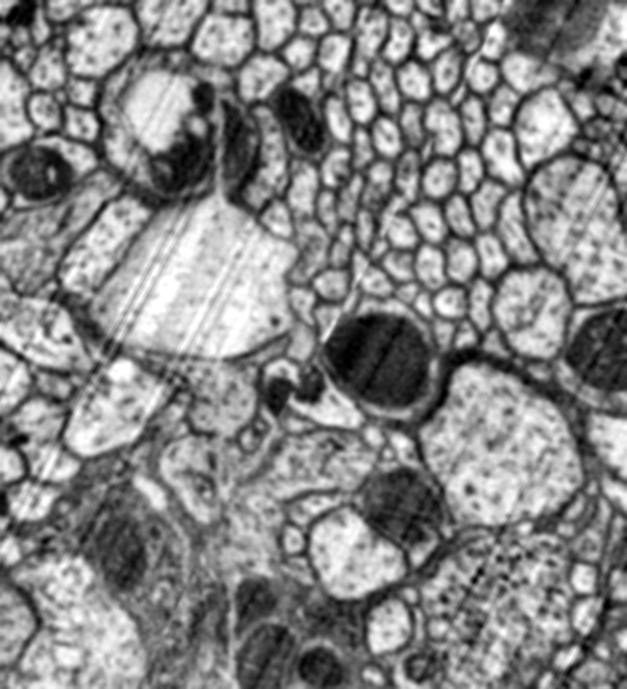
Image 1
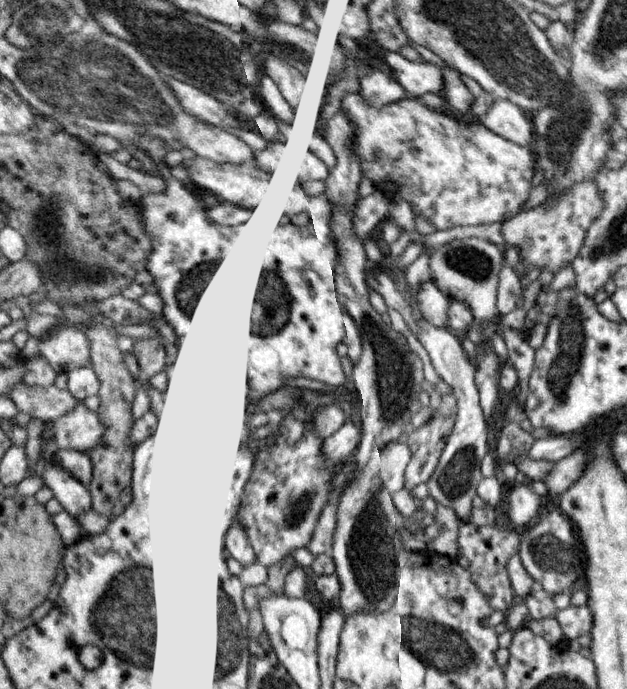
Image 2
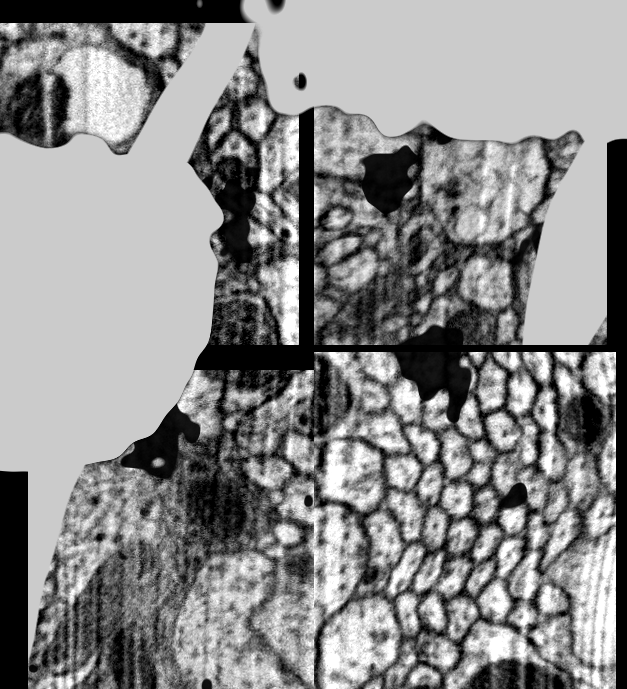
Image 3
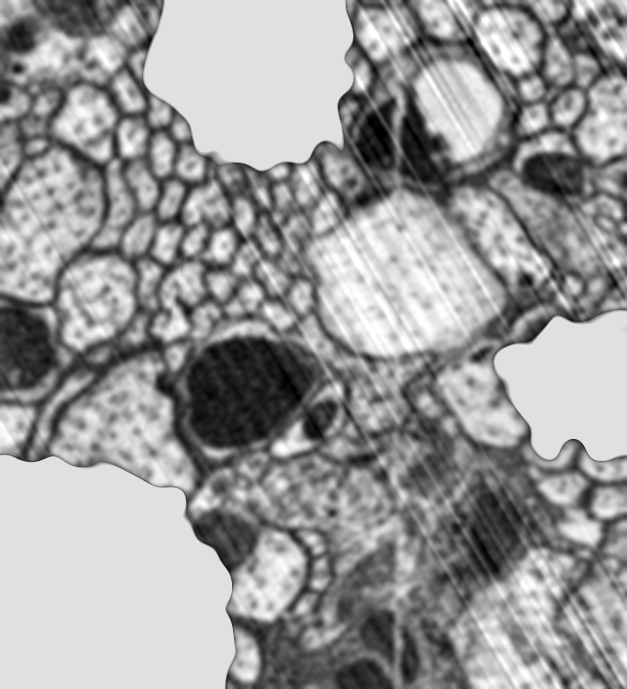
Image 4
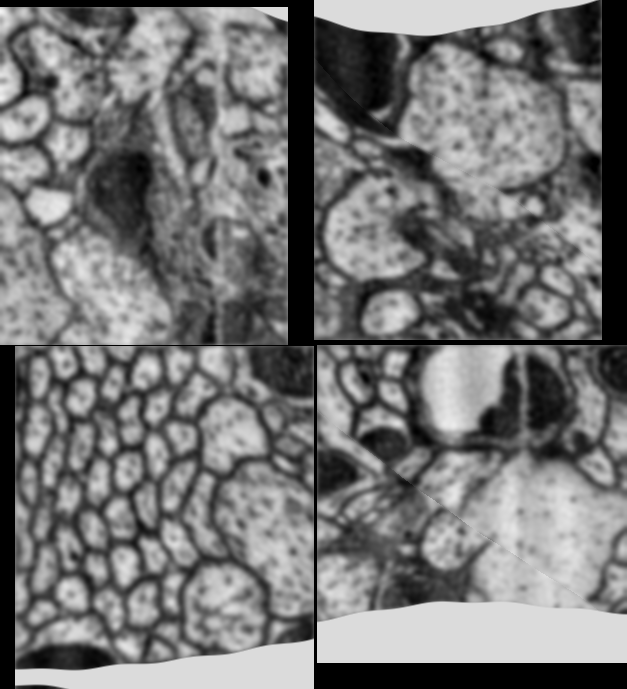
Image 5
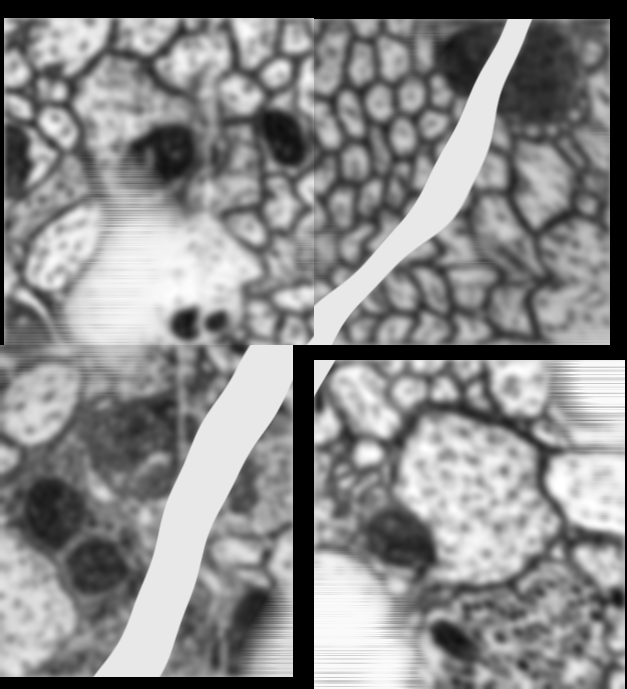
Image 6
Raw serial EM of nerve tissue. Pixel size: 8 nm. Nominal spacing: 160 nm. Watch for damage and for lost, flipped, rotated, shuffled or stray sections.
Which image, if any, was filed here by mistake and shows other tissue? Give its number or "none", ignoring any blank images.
2

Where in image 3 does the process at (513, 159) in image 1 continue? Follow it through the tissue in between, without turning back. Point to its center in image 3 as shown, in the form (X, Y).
(401, 472)

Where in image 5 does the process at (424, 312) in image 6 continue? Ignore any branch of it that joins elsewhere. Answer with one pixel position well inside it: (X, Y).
(157, 561)

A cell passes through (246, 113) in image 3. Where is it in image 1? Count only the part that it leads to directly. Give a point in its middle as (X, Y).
(43, 109)

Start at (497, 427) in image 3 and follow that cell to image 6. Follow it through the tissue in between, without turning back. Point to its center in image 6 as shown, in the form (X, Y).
(357, 159)

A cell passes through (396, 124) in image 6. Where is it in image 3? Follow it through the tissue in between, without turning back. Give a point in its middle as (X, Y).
(438, 405)

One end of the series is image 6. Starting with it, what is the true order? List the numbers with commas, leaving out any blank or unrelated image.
6, 1, 4, 5, 3

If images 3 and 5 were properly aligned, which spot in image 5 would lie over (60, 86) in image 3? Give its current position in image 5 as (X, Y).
(509, 361)

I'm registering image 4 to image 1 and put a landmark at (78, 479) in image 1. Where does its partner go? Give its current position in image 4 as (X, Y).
(537, 481)

